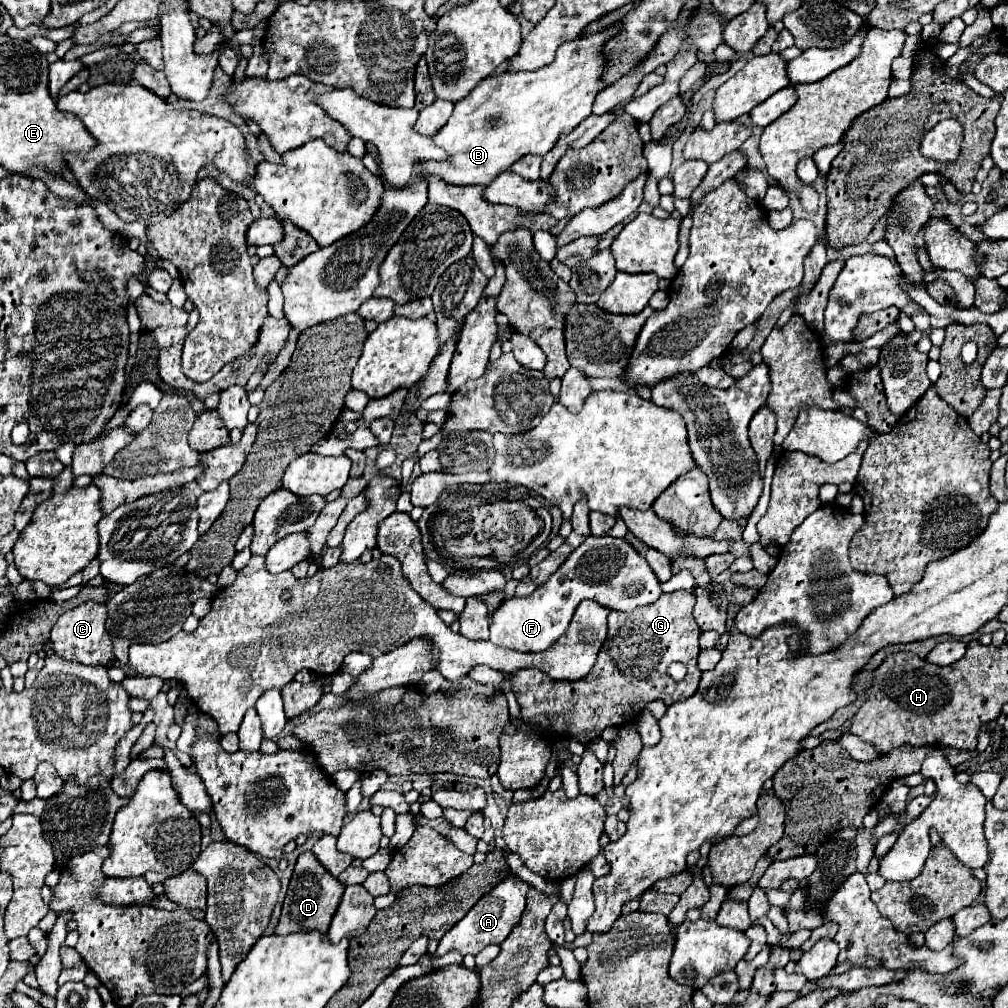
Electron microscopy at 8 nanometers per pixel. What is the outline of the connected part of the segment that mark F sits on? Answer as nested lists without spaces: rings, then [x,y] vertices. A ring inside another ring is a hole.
[[[590,535],[562,563],[548,583],[536,589],[530,597],[510,597],[496,609],[490,619],[490,641],[514,651],[544,651],[564,635],[576,607],[584,599],[592,599],[612,611],[632,611],[654,603],[660,595],[662,589],[658,577],[628,541],[610,535]]]

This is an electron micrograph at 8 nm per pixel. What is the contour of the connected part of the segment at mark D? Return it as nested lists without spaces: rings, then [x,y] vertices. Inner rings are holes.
[[[306,851],[298,857],[292,879],[290,879],[290,887],[282,905],[282,917],[280,923],[276,927],[278,935],[288,935],[288,933],[296,933],[296,931],[312,931],[318,929],[322,933],[328,931],[330,923],[332,923],[332,915],[340,903],[340,897],[344,893],[346,887],[340,885],[340,881],[336,877],[332,877],[314,857],[312,851]]]

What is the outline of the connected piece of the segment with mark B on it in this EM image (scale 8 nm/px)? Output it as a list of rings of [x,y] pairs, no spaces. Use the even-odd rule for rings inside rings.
[[[612,25],[606,31],[564,43],[558,47],[556,59],[550,65],[540,67],[536,71],[504,73],[504,75],[494,75],[482,81],[464,99],[454,103],[452,117],[436,135],[432,135],[432,143],[442,147],[448,153],[448,159],[446,161],[422,161],[420,177],[428,181],[432,175],[438,175],[448,185],[490,185],[490,181],[494,181],[502,171],[508,171],[512,163],[516,163],[520,157],[548,153],[562,133],[570,133],[582,119],[590,115],[596,93],[604,89],[604,85],[600,83],[602,67],[604,67],[602,43],[608,37],[616,35],[618,31],[620,29]]]

